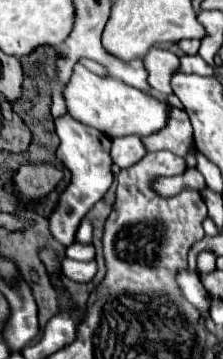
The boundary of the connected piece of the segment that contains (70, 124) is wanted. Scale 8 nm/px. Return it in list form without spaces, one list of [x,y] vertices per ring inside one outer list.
[[[64,115],[56,119],[56,135],[60,137],[60,147],[56,149],[56,159],[70,171],[70,183],[60,193],[58,205],[48,217],[50,233],[60,243],[74,243],[76,229],[84,215],[92,209],[96,201],[104,197],[108,187],[112,185],[112,159],[110,159],[110,139],[104,137],[104,133],[96,131],[94,127],[86,127],[80,121],[72,119],[70,115]]]

